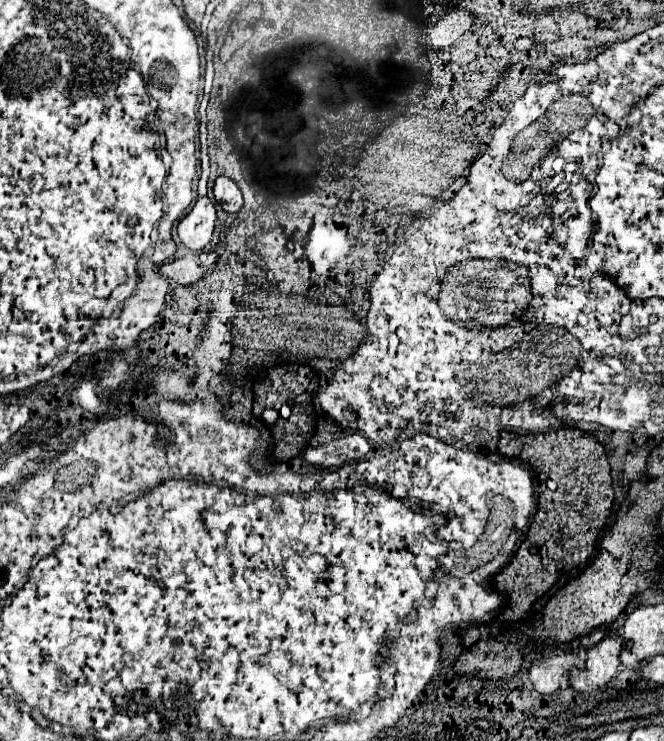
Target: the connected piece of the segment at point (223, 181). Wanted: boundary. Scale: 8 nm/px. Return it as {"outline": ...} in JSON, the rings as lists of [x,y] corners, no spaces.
{"outline":[[[218,176],[216,178],[214,196],[216,196],[216,202],[226,212],[238,212],[242,208],[242,192],[228,176]]]}

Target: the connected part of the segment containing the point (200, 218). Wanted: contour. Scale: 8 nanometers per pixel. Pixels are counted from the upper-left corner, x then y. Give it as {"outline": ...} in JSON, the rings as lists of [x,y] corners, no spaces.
{"outline":[[[202,154],[202,174],[198,180],[198,200],[192,206],[192,212],[184,216],[178,224],[178,238],[182,244],[194,252],[200,252],[206,248],[212,240],[214,222],[216,222],[216,208],[206,196],[206,182],[210,174],[210,164],[206,160],[206,154]]]}

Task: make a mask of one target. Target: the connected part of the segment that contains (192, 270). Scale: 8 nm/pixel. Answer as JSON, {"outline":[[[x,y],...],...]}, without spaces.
{"outline":[[[214,252],[188,254],[184,258],[162,264],[160,274],[166,276],[166,278],[172,278],[178,284],[194,284],[204,276],[208,266],[212,266],[216,262],[216,258],[218,256]]]}

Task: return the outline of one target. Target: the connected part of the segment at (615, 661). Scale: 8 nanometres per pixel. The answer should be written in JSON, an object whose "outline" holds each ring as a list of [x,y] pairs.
{"outline":[[[604,638],[600,644],[588,650],[586,668],[570,672],[570,686],[578,694],[588,694],[604,688],[618,674],[622,650],[624,650],[622,640]]]}

